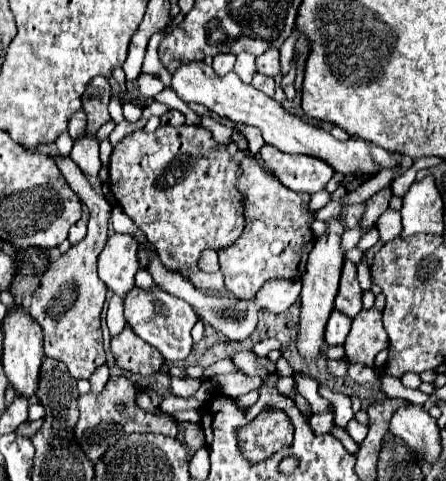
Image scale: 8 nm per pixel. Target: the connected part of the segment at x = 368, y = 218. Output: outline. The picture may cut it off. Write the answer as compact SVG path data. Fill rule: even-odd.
M390 187L378 191L374 197L370 197L370 203L368 203L368 209L366 209L366 215L362 219L362 225L364 227L372 227L378 217L388 209L388 203L390 203L390 197L392 197L392 191Z

